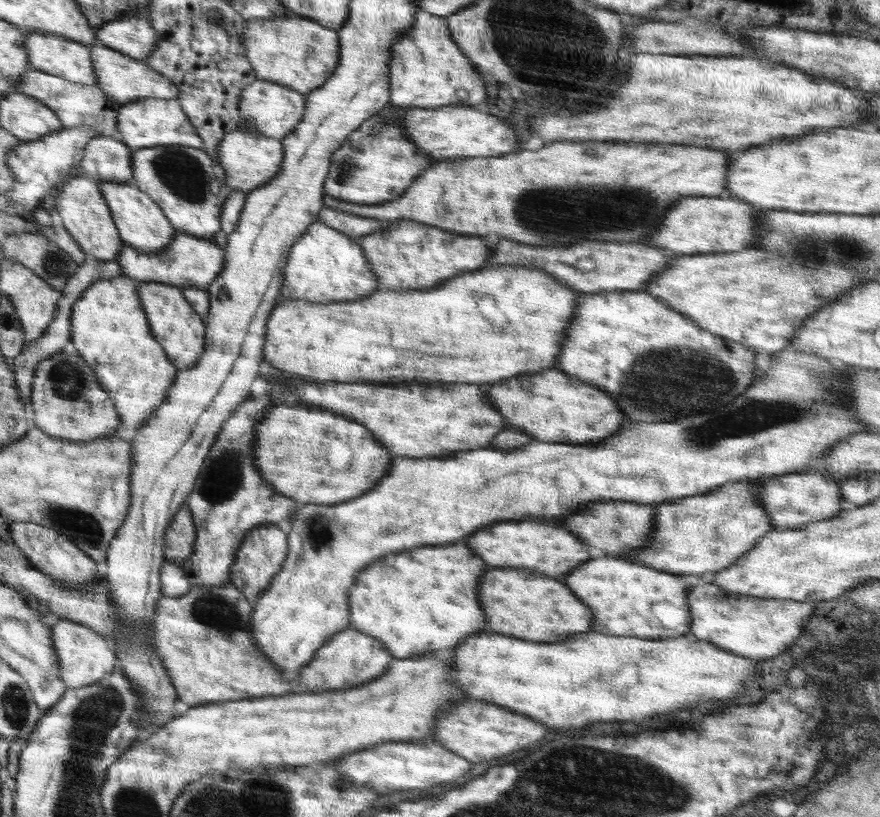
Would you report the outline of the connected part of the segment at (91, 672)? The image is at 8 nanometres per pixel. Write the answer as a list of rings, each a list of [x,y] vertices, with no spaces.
[[[62,618],[52,628],[54,628],[54,644],[58,644],[58,656],[61,659],[60,677],[65,681],[66,688],[85,688],[93,685],[117,667],[116,652],[101,633],[86,625]]]

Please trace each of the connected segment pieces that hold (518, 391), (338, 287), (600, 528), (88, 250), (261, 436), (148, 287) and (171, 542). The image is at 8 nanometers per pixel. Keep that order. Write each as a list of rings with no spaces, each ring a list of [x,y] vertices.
[[[556,368],[546,369],[546,372],[530,372],[522,376],[514,376],[496,384],[484,384],[482,389],[488,391],[488,399],[492,400],[490,403],[500,411],[500,415],[508,419],[508,428],[520,428],[524,433],[531,434],[536,441],[566,444],[593,443],[612,436],[625,425],[622,408],[610,394],[600,390],[598,385],[580,381]]]
[[[319,218],[310,224],[292,246],[284,276],[280,292],[282,299],[332,304],[344,300],[362,300],[379,290],[378,277],[374,275],[365,252],[355,238],[348,237],[347,234],[322,223]]]
[[[627,501],[588,504],[578,512],[562,517],[562,527],[574,533],[588,547],[590,558],[628,554],[644,548],[654,532],[654,506]]]
[[[81,175],[68,180],[62,186],[54,205],[56,205],[56,213],[64,228],[87,256],[92,256],[100,261],[115,261],[121,255],[121,251],[126,245],[121,240],[118,228],[114,224],[110,207],[106,203],[106,199],[102,197],[99,179]]]
[[[276,402],[275,406],[264,412],[262,422],[258,422],[256,426],[252,445],[254,463],[262,479],[274,485],[276,492],[298,501],[301,505],[333,505],[362,496],[362,493],[374,488],[374,484],[378,484],[386,476],[394,457],[364,425],[326,409],[287,402]]]
[[[156,282],[141,283],[140,298],[154,339],[164,347],[166,355],[178,370],[193,368],[204,352],[204,319],[198,316],[183,296],[183,288]]]
[[[184,506],[174,515],[164,536],[164,558],[174,564],[181,565],[194,552],[196,542],[196,525],[191,511]]]

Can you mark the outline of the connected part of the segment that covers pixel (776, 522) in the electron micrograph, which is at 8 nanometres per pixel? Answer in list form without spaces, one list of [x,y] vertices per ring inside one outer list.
[[[802,472],[782,475],[770,475],[754,479],[756,493],[760,497],[760,507],[766,509],[773,528],[800,529],[808,523],[830,520],[842,511],[841,481],[830,473]]]

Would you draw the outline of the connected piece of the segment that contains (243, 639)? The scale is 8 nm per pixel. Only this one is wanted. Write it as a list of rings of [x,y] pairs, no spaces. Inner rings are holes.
[[[226,584],[220,586],[207,587],[204,585],[196,585],[191,587],[188,594],[184,596],[178,596],[178,598],[170,598],[167,596],[160,596],[158,598],[158,608],[156,610],[156,616],[154,616],[154,622],[152,622],[152,630],[150,630],[150,643],[154,645],[154,651],[156,655],[160,657],[166,673],[170,675],[172,679],[172,685],[178,693],[178,698],[182,708],[198,707],[199,705],[212,704],[212,702],[226,702],[226,700],[240,700],[240,698],[260,698],[260,696],[280,696],[294,694],[296,692],[296,680],[286,679],[282,677],[282,671],[278,669],[278,665],[274,661],[270,661],[256,645],[256,639],[250,635],[250,616],[254,612],[254,600],[251,601],[246,598],[242,592],[240,592],[234,585]]]

